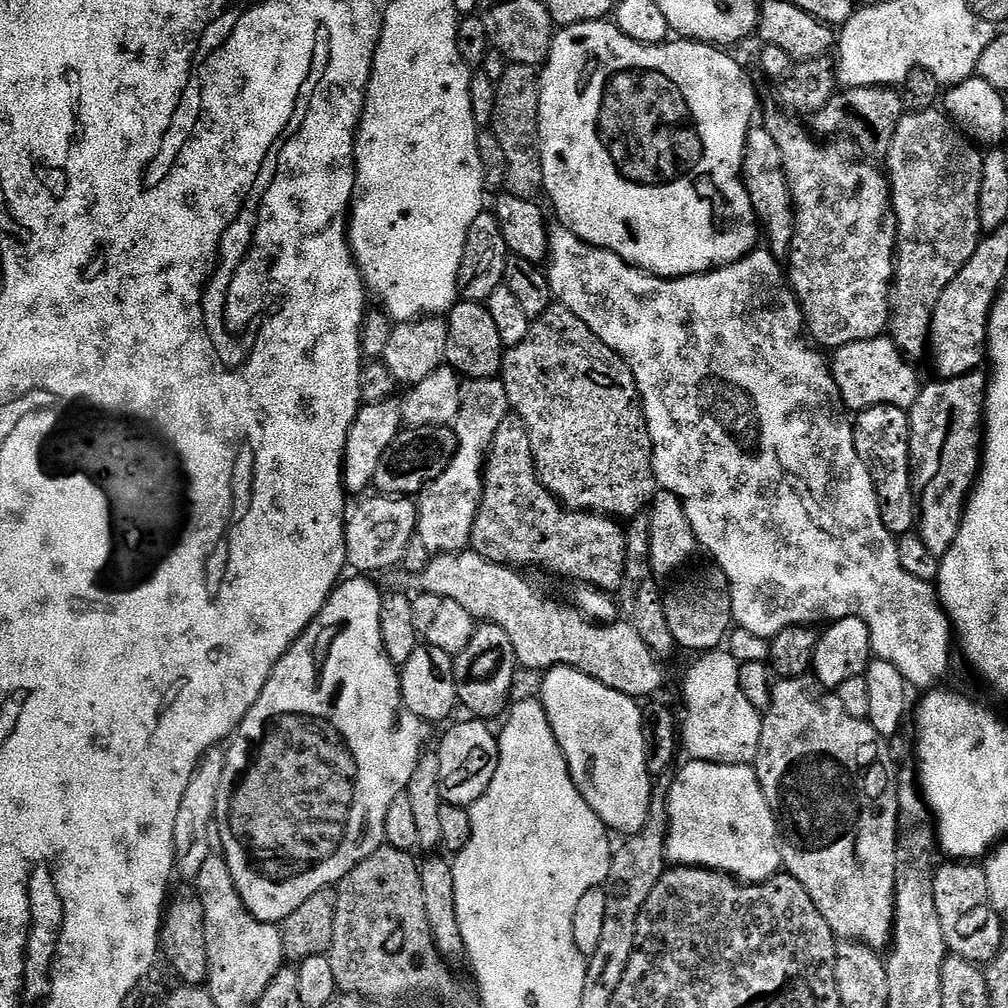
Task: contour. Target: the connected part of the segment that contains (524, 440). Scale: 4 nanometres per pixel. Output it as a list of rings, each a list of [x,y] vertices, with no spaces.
[[[510,414],[502,418],[484,465],[471,551],[495,564],[533,564],[536,568],[545,568],[549,574],[566,578],[566,570],[558,570],[566,568],[562,554],[566,546],[566,516],[562,514],[563,508],[564,505],[547,492],[536,477],[536,463],[532,457],[528,432],[520,417]]]

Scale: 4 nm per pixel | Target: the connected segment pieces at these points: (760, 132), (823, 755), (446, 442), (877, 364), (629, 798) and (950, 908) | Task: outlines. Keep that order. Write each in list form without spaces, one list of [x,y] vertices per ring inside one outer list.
[[[753,126],[748,130],[742,179],[750,194],[750,202],[754,206],[759,227],[766,240],[768,236],[767,247],[772,250],[791,249],[792,233],[796,230],[792,192],[788,188],[788,175],[784,173],[782,150],[778,150],[778,142],[774,142],[773,136],[763,126]]]
[[[803,674],[789,676],[772,685],[772,701],[768,711],[762,716],[762,734],[760,749],[754,761],[756,777],[762,786],[762,794],[776,816],[776,827],[782,837],[782,864],[787,875],[794,877],[810,894],[814,906],[826,918],[826,922],[837,937],[848,942],[859,942],[868,948],[884,950],[893,941],[893,924],[895,922],[895,848],[896,822],[899,815],[898,779],[896,780],[896,764],[892,761],[892,748],[889,741],[871,725],[870,721],[854,718],[848,714],[836,694],[825,694],[826,689],[815,675]]]
[[[443,424],[405,427],[396,435],[394,442],[390,442],[386,454],[382,454],[382,462],[378,462],[375,491],[385,496],[401,498],[419,494],[431,480],[437,480],[443,474],[455,453],[456,433],[451,427]]]
[[[886,334],[835,349],[830,358],[830,367],[844,407],[850,412],[861,412],[880,404],[892,404],[909,411],[923,388],[922,379],[913,369],[915,367],[911,361]]]
[[[561,666],[543,673],[544,685],[538,699],[544,705],[554,738],[568,763],[576,789],[586,798],[590,810],[598,814],[605,829],[613,833],[635,834],[648,821],[654,778],[646,766],[646,746],[642,738],[642,708],[633,697],[622,694],[576,668]]]
[[[976,862],[944,863],[948,864],[939,865],[935,869],[933,894],[947,951],[977,966],[987,966],[999,954],[1005,940],[1004,928],[1000,925],[1001,913],[990,902],[986,874]]]

